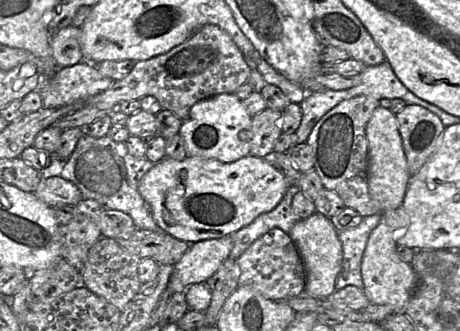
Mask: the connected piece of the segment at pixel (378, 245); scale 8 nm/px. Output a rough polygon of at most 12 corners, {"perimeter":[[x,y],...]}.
{"perimeter":[[401,206],[382,211],[361,262],[373,304],[405,313],[418,278],[396,253],[409,228]]}

